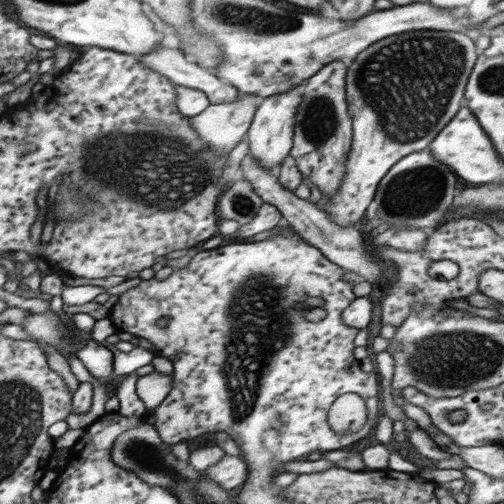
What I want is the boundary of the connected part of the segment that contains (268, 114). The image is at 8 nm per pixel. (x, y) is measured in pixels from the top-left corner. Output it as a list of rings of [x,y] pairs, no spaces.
[[[294,89],[282,94],[274,94],[259,102],[253,121],[251,122],[247,137],[249,142],[249,155],[256,158],[266,170],[276,170],[285,162],[285,158],[292,153],[293,136],[296,130],[298,107],[302,102],[302,94]]]

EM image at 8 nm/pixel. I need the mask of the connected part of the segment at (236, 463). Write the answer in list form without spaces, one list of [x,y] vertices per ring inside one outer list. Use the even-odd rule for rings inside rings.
[[[225,453],[220,461],[203,472],[210,482],[216,482],[226,490],[237,490],[248,479],[248,464],[241,456]]]

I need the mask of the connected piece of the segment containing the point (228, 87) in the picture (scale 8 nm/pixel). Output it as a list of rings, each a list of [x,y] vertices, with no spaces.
[[[159,46],[157,50],[143,55],[138,60],[147,68],[166,76],[172,84],[206,93],[210,105],[229,104],[240,98],[240,92],[235,86],[218,78],[214,69],[201,68],[196,62],[188,62],[181,50]]]

